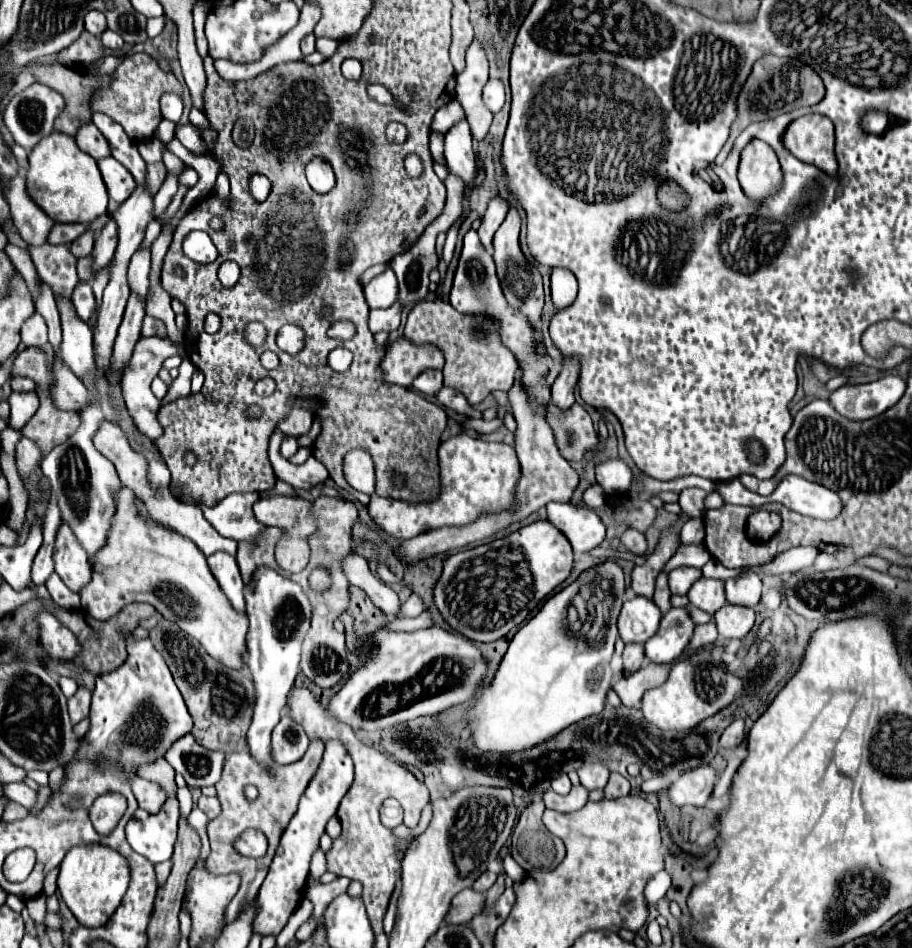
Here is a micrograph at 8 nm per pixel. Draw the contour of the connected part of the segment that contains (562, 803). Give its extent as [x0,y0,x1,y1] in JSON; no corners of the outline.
[544,786,588,812]

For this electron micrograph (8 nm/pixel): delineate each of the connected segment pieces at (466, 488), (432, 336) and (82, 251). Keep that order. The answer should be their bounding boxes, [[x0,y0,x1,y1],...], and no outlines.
[[368,432,520,540],[404,302,518,404],[70,230,94,258]]

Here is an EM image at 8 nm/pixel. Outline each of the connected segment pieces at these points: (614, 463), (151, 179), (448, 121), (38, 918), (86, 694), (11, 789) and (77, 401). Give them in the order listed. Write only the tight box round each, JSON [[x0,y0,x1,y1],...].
[[596,458,632,494],[148,162,166,196],[432,100,464,134],[26,894,46,925],[68,686,92,724],[4,782,36,808],[52,354,90,410]]

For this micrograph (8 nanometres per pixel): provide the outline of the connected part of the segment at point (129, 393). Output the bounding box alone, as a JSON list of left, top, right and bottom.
[120,338,178,426]

